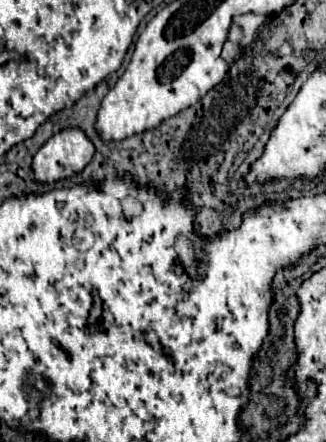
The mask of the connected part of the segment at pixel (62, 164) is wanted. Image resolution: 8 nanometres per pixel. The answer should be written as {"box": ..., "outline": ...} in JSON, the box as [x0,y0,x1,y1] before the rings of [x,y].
{"box":[32,129,94,183],"outline":[[[66,129],[50,137],[34,155],[32,171],[38,183],[56,183],[80,173],[94,155],[94,145],[80,129]]]}

